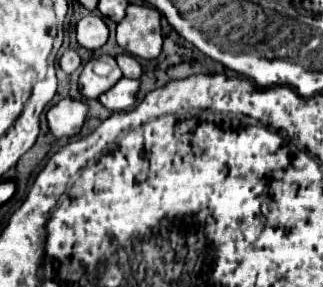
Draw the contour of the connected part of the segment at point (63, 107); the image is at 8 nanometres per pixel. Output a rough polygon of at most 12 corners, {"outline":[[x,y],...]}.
{"outline":[[60,100],[46,112],[58,140],[80,134],[88,104]]}

